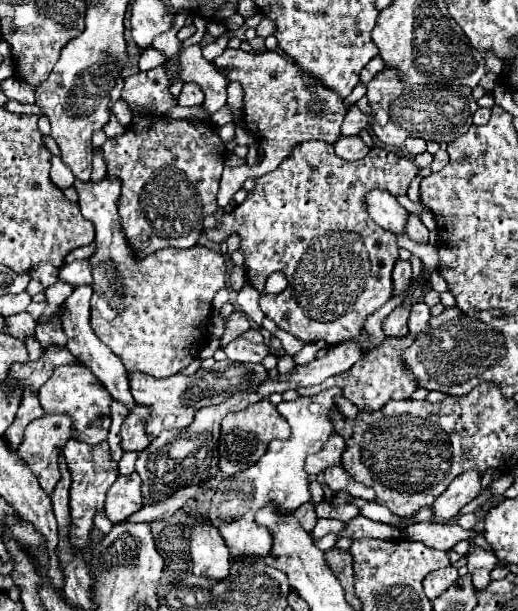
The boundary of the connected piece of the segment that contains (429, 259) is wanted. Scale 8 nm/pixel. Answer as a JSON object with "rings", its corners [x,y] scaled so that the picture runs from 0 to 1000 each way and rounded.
{"rings":[[[772,381],[768,385],[768,401],[776,408],[788,408],[795,417],[807,417],[819,434],[826,434],[834,440],[846,437],[846,411],[842,411],[842,404],[834,398],[799,398],[799,394],[788,391],[784,381]]]}

